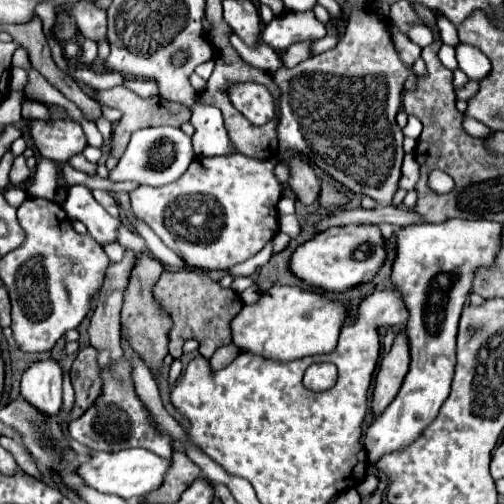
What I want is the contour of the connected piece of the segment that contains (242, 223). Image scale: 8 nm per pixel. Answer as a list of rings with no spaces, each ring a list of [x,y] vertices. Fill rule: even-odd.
[[[241,153],[231,157],[195,157],[189,169],[171,185],[141,185],[135,189],[131,193],[131,209],[187,265],[199,269],[229,269],[259,253],[279,231],[277,201],[281,199],[281,183],[273,175],[275,165],[275,159],[249,159]]]

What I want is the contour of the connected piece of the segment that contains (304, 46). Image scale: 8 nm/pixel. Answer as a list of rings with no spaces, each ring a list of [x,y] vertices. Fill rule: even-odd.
[[[309,41],[307,43],[295,43],[295,45],[291,45],[287,49],[287,53],[281,55],[281,63],[285,67],[295,67],[299,61],[303,61],[303,59],[309,57],[309,45],[311,45]]]

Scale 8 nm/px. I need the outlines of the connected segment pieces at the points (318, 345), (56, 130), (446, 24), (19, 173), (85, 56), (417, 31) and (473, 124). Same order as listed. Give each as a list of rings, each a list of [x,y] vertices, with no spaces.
[[[271,287],[261,295],[259,303],[245,305],[233,319],[233,343],[241,351],[253,351],[267,359],[293,361],[307,355],[331,353],[335,349],[341,327],[347,323],[347,307],[341,301],[301,287]]]
[[[53,107],[49,113],[53,119],[51,123],[45,123],[39,119],[31,121],[29,131],[33,135],[33,141],[41,157],[57,163],[69,161],[69,157],[81,153],[87,147],[83,129],[61,107]]]
[[[437,13],[437,15],[439,15],[437,25],[439,25],[439,31],[441,31],[441,41],[443,41],[445,45],[457,47],[459,39],[457,39],[457,29],[455,29],[455,25],[451,25],[451,21],[447,21],[447,17],[443,17],[441,13]]]
[[[23,155],[15,157],[15,163],[13,163],[11,173],[9,173],[11,183],[13,183],[13,185],[25,185],[25,183],[29,181],[29,177],[31,177],[31,171],[29,171],[29,167],[25,165],[25,157],[23,157]]]
[[[85,39],[83,43],[81,43],[81,63],[85,65],[85,67],[89,67],[93,61],[95,61],[95,57],[97,57],[97,45],[93,43],[93,41],[89,41],[89,39]]]
[[[413,25],[411,31],[409,31],[409,39],[413,43],[417,43],[419,47],[427,47],[427,45],[431,45],[431,41],[435,37],[433,37],[433,33],[425,25]]]
[[[465,117],[465,119],[463,119],[463,129],[465,129],[469,135],[473,135],[473,137],[483,137],[483,135],[489,135],[489,133],[491,133],[491,129],[487,129],[483,123],[475,121],[473,117]]]

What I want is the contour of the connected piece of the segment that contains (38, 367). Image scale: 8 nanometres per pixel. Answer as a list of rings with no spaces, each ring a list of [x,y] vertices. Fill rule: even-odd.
[[[51,357],[35,361],[21,379],[21,397],[47,415],[61,409],[61,365]]]

